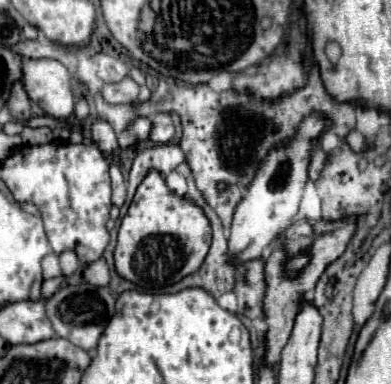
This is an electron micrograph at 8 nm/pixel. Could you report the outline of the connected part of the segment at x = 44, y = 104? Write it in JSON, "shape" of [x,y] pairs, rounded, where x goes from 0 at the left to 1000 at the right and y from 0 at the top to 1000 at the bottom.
{"shape":[[[61,154],[61,227],[82,263],[92,263],[118,299],[169,310],[189,294],[184,195],[138,154]]]}

